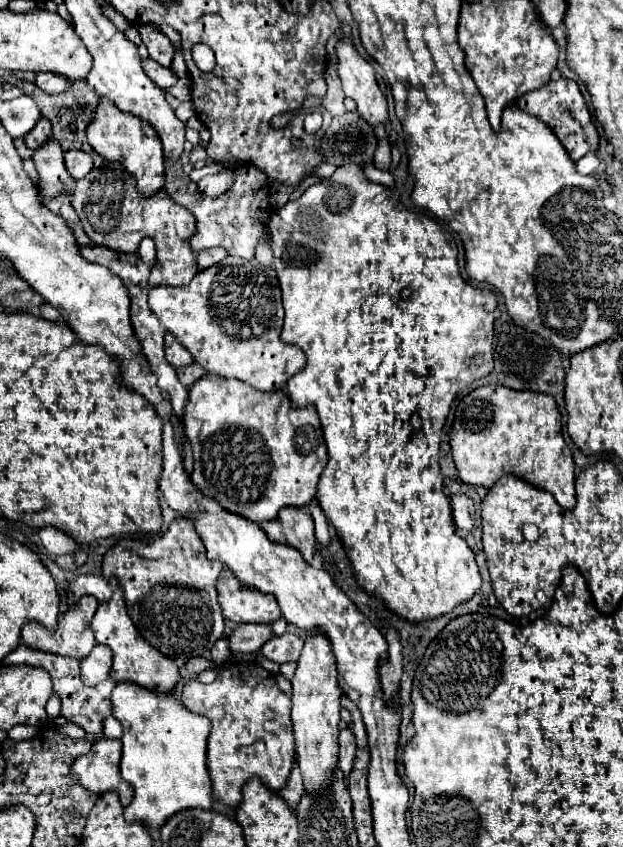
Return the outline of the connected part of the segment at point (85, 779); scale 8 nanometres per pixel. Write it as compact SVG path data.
M98 739L92 749L86 755L80 755L72 763L72 771L78 777L78 781L94 791L96 795L102 795L106 791L116 791L120 795L122 805L130 803L134 797L134 791L130 783L126 783L120 775L120 755L122 755L122 741L120 739Z

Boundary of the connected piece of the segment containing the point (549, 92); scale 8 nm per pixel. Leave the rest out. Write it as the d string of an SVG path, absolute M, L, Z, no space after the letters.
M560 77L558 81L550 81L546 83L542 89L538 91L532 91L532 93L526 93L522 95L516 105L526 111L526 113L532 113L532 115L538 115L556 135L558 139L562 141L564 149L568 151L568 155L578 161L580 157L584 157L586 153L590 151L596 151L598 149L598 141L600 141L600 135L596 131L596 125L590 117L590 111L588 111L588 105L580 93L580 87L576 81L572 79L566 79L566 77Z

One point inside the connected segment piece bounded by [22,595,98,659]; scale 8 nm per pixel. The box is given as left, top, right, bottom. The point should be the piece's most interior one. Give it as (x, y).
(73, 637)

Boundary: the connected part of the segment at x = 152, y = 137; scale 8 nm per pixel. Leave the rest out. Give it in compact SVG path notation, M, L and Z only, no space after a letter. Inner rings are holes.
M98 99L94 119L86 129L88 143L94 151L98 151L106 161L120 161L126 171L136 177L138 191L142 195L154 195L158 189L164 187L164 155L162 143L150 123L132 117L130 113L122 113L110 99Z

